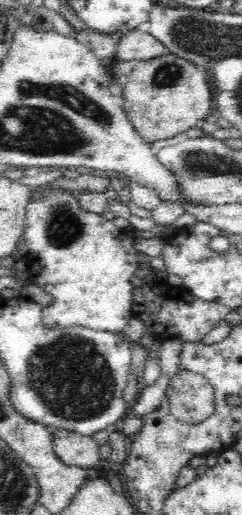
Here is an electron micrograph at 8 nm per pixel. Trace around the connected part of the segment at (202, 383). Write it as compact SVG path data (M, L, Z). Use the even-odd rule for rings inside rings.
M178 369L165 395L169 397L171 414L177 420L187 424L204 421L215 408L215 393L212 384L197 373Z

